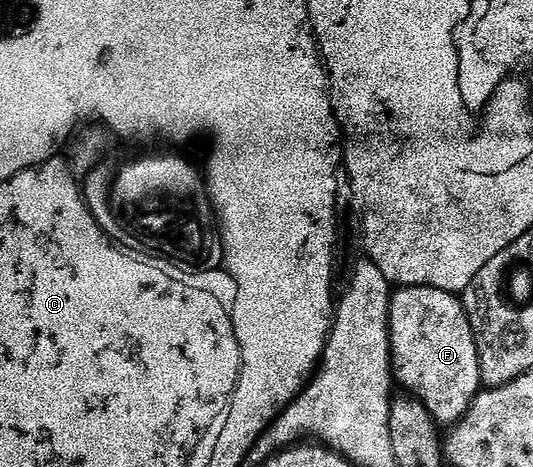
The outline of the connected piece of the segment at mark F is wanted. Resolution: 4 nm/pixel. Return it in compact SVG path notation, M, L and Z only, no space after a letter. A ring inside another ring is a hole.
M397 288L393 292L393 301L389 303L389 341L396 383L400 387L402 384L410 397L421 400L438 425L457 424L483 388L475 334L472 333L462 301L454 293L434 288Z

